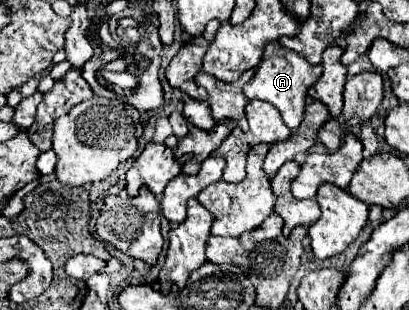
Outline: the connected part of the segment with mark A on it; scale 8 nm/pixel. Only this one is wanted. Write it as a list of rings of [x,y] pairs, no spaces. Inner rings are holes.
[[[269,42],[263,54],[263,60],[257,66],[255,76],[243,86],[243,94],[249,100],[265,100],[273,104],[281,112],[283,122],[295,132],[303,120],[303,112],[307,106],[307,90],[319,80],[319,76],[321,76],[319,64],[313,66],[301,54],[295,54],[283,48],[279,42]]]

